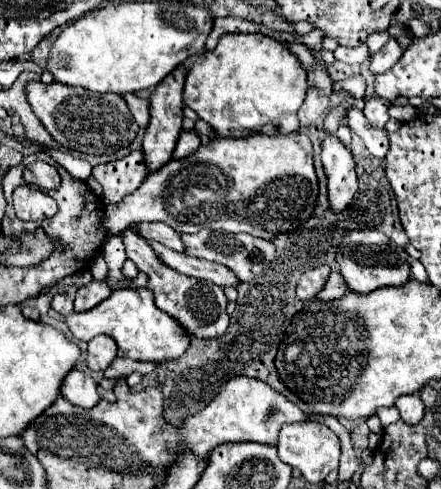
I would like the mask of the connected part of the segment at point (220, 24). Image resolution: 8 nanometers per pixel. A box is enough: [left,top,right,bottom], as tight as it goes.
[204,16,260,52]

